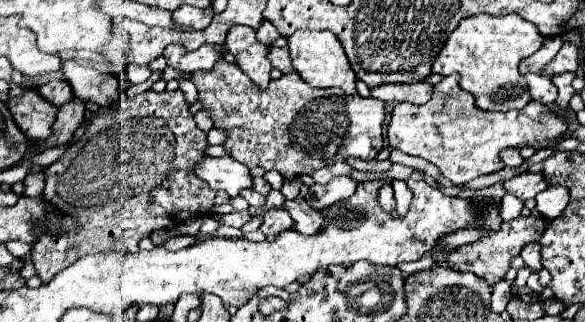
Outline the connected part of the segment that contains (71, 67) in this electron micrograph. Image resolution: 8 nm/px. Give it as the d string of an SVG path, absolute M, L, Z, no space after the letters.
M72 60L62 62L62 72L64 78L70 82L74 94L84 102L96 102L100 106L106 106L120 96L118 80L112 74L78 66Z

